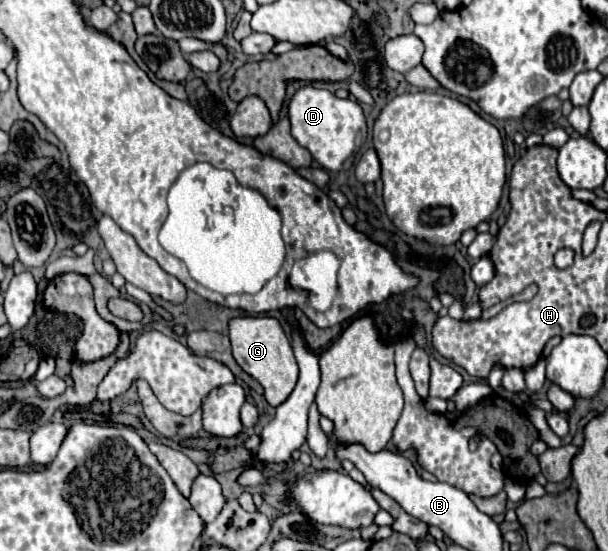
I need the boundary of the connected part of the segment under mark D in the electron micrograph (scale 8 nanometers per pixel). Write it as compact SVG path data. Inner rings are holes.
M303 86L291 96L287 116L291 122L291 136L311 152L315 162L333 172L341 170L343 162L353 156L357 150L355 140L359 140L359 134L365 130L365 116L357 100L337 98L333 92L315 86Z

